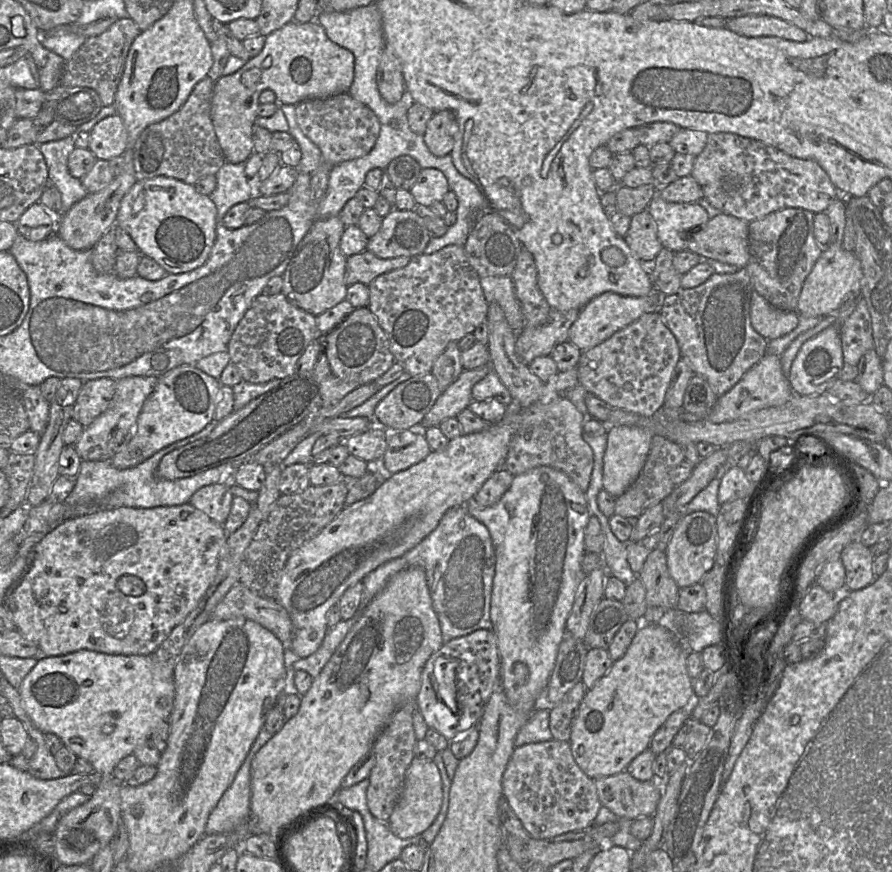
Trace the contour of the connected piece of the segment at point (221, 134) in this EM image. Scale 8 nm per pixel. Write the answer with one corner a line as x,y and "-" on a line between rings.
316,19
299,23
290,21
281,28
265,36
265,44
260,53
248,59
236,72
221,76
215,81
211,118
213,126
227,162
245,162
254,151
253,129
258,117
259,96
263,90
272,90
279,104
298,104
311,98
325,98
335,94
347,93
352,85
355,72
353,53
333,42

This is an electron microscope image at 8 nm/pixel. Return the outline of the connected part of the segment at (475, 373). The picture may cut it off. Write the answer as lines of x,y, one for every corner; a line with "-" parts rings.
490,365
475,369
463,369
458,378
450,384
436,399
431,410
424,416
419,428
425,430
439,424
447,418
456,417
473,400
472,387
491,370

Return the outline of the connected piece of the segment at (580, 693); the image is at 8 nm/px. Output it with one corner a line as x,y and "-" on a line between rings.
579,682
559,703
554,704
549,716
550,731
554,739
569,742
573,720
587,690
585,684

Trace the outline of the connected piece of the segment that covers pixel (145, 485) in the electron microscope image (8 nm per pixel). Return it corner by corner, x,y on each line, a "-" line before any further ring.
213,419
200,432
165,447
163,452
134,466
132,470
124,470
110,475
99,473
99,461
81,461
79,472
75,478
75,486
64,503
67,505
96,505
99,506
99,510
110,510
118,507
153,508
189,503
191,496
198,489
219,482
229,482
240,463
223,464
194,476
176,480
160,479
157,477
156,470
161,459
171,452
172,448
204,437
215,428
217,423

